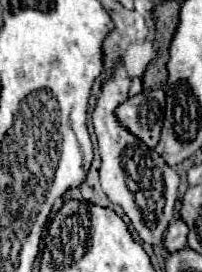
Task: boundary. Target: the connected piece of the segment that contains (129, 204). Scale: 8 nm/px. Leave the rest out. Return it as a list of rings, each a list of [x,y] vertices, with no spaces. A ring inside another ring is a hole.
[[[119,62],[115,74],[103,84],[101,96],[93,112],[93,126],[95,126],[95,136],[99,142],[99,154],[101,154],[101,168],[99,168],[101,186],[107,198],[113,204],[123,208],[123,212],[129,216],[131,224],[135,226],[143,242],[151,246],[163,246],[163,236],[175,214],[175,206],[179,198],[177,196],[179,176],[173,168],[169,168],[163,156],[159,156],[135,134],[123,128],[119,118],[115,116],[115,108],[129,98],[127,96],[129,84],[131,80],[127,76],[127,70]]]

